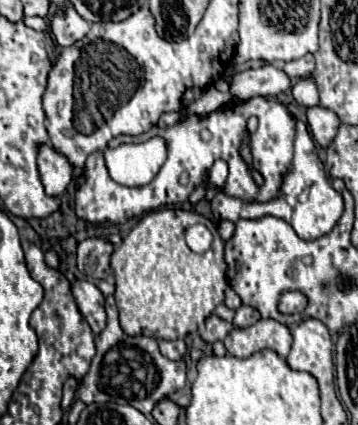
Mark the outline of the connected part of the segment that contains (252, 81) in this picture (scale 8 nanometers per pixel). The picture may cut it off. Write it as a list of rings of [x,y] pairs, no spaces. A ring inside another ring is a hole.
[[[264,65],[260,69],[248,69],[238,71],[232,77],[230,93],[238,97],[240,101],[252,99],[252,97],[276,97],[284,93],[290,87],[290,79],[284,71],[276,69],[274,65]]]

